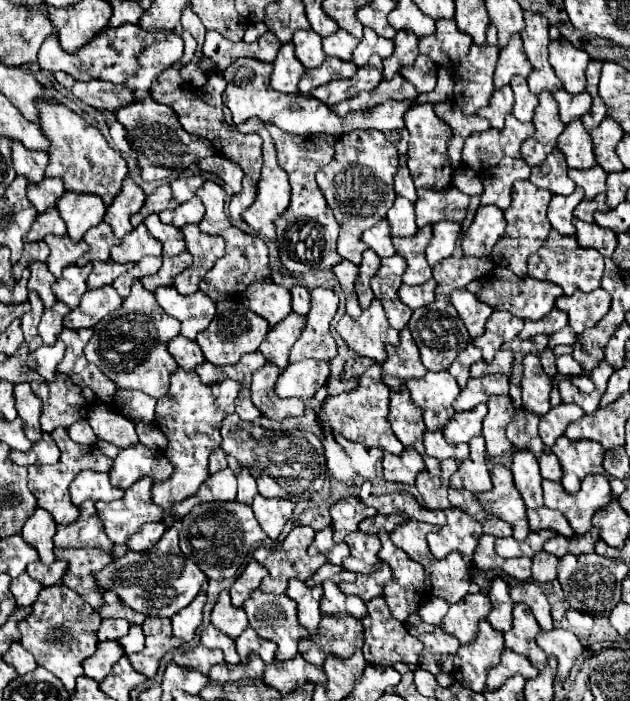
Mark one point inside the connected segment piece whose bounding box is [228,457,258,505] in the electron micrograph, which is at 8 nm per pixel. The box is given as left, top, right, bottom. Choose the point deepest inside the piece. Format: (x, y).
(247, 489)

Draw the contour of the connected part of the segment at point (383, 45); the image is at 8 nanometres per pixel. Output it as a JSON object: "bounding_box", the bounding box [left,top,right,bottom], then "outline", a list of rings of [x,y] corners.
{"bounding_box":[352,29,394,67],"outline":[[[368,29],[368,31],[364,31],[362,41],[358,43],[358,47],[352,53],[352,63],[356,63],[360,67],[360,65],[366,65],[372,55],[380,55],[382,59],[386,59],[392,55],[392,51],[394,51],[392,41],[376,35],[376,31]]]}

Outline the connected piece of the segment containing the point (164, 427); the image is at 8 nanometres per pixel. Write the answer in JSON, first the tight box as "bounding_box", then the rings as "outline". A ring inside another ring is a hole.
{"bounding_box":[152,371,238,527],"outline":[[[178,371],[172,373],[168,395],[160,397],[156,405],[156,419],[154,425],[166,435],[168,447],[164,449],[166,459],[174,465],[172,477],[164,483],[154,483],[152,499],[156,505],[164,509],[164,525],[172,527],[170,509],[174,503],[194,495],[198,487],[210,477],[208,473],[208,457],[212,449],[222,443],[220,427],[222,421],[234,413],[234,399],[238,395],[238,383],[232,379],[224,379],[220,385],[204,385],[200,377],[192,371]]]}

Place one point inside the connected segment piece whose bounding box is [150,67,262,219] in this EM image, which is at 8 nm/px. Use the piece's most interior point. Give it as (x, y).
(198, 118)

